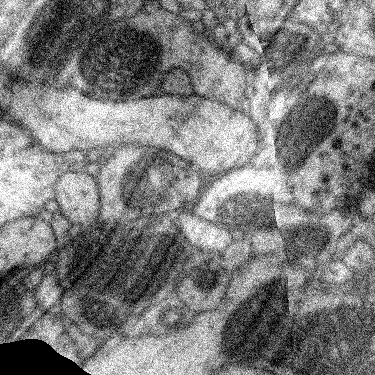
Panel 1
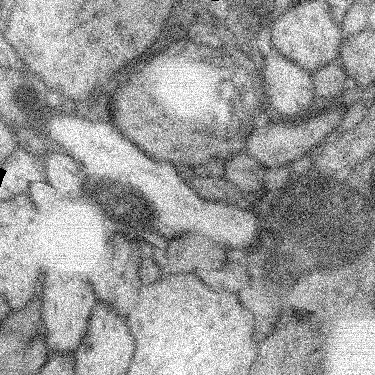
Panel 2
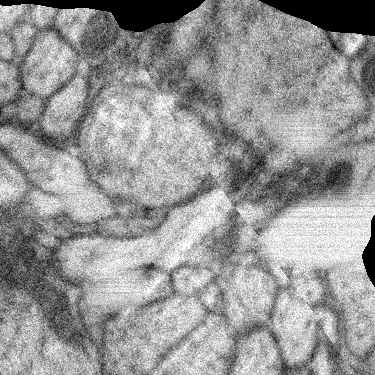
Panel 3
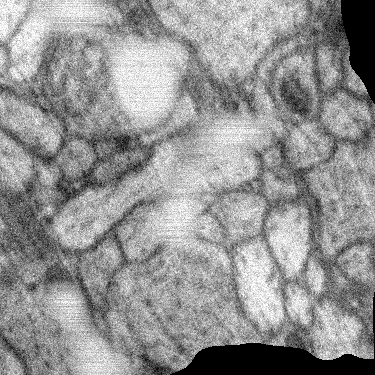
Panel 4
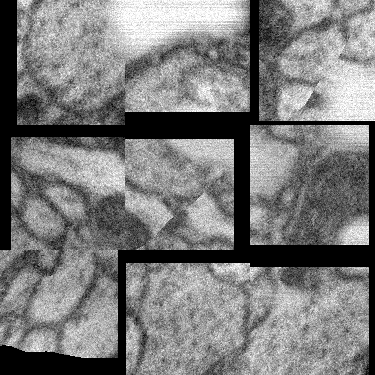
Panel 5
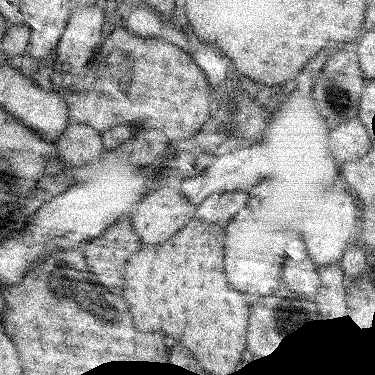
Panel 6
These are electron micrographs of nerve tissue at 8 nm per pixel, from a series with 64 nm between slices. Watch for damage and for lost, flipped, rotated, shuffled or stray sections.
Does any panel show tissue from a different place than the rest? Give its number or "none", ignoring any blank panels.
1

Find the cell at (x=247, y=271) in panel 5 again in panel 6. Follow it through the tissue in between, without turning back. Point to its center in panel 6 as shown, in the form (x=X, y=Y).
(x=160, y=215)

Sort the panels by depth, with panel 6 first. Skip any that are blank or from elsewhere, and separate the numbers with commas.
6, 4, 3, 2, 5

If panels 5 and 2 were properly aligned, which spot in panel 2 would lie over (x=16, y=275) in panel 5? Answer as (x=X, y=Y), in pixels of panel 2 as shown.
(x=51, y=281)

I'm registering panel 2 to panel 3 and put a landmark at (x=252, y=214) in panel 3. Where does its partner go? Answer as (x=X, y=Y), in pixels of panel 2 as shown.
(x=98, y=145)

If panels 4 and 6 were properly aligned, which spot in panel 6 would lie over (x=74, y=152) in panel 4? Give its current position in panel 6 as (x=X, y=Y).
(x=81, y=139)

